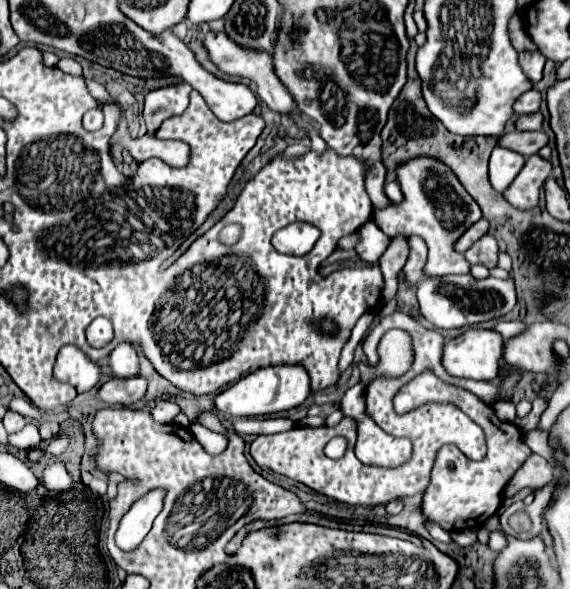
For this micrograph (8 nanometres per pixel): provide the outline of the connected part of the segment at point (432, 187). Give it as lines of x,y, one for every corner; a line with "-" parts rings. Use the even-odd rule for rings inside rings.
433,158
411,160
397,170
401,190
405,200
401,204
391,205
385,209
374,209
371,220
389,236
409,237
417,234
428,246
427,276
447,276
447,274
469,274
470,264
463,253
453,250
453,242
481,218
477,202
467,194
461,182
447,170
447,166
435,162

